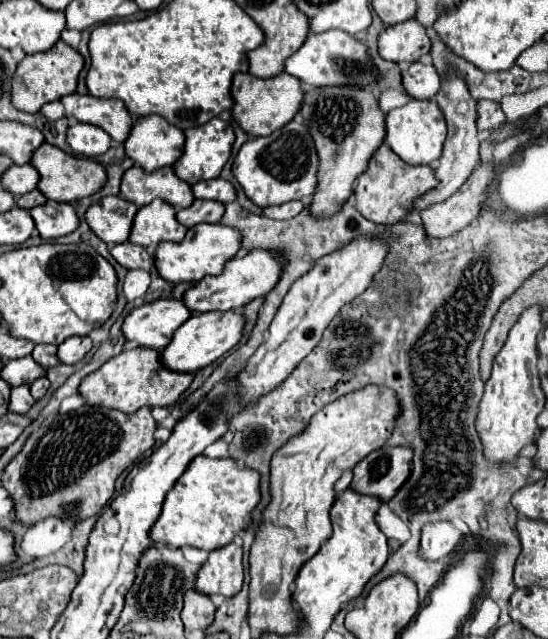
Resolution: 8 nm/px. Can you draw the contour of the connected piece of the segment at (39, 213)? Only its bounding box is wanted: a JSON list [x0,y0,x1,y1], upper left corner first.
[31,200,79,240]

